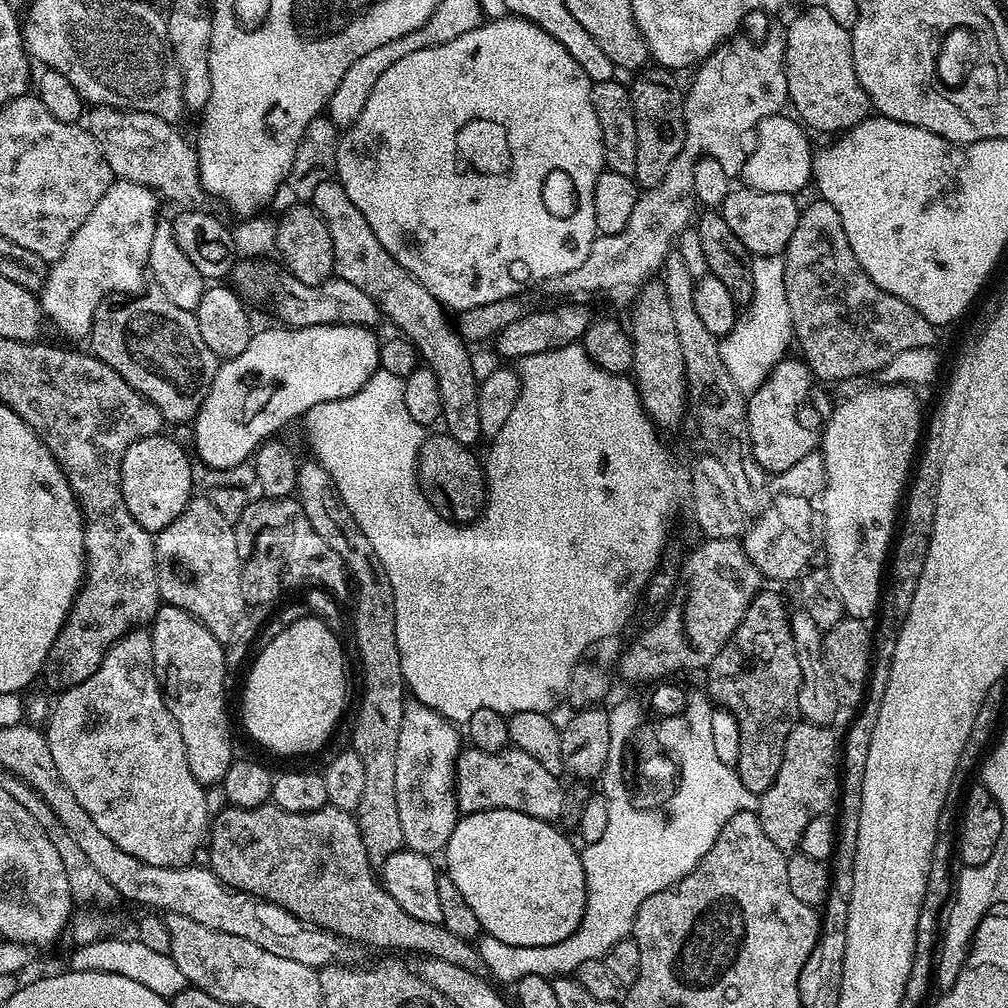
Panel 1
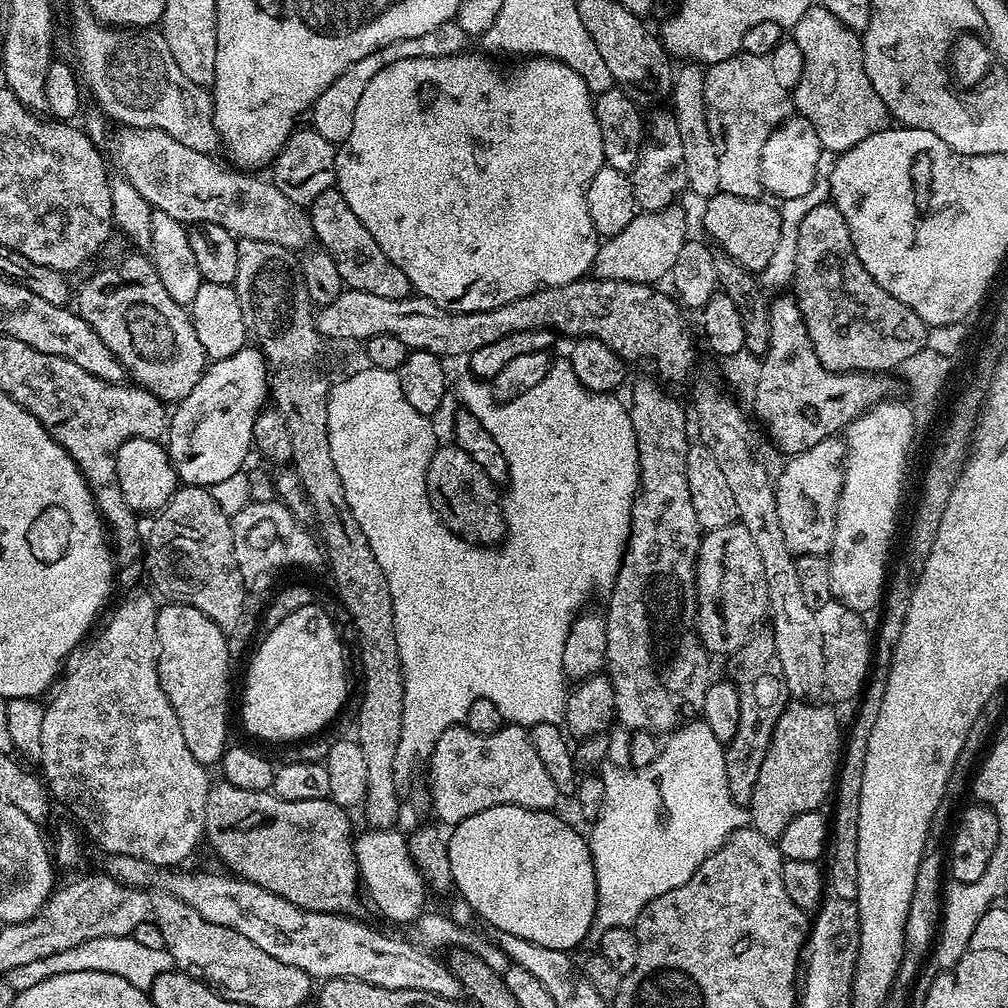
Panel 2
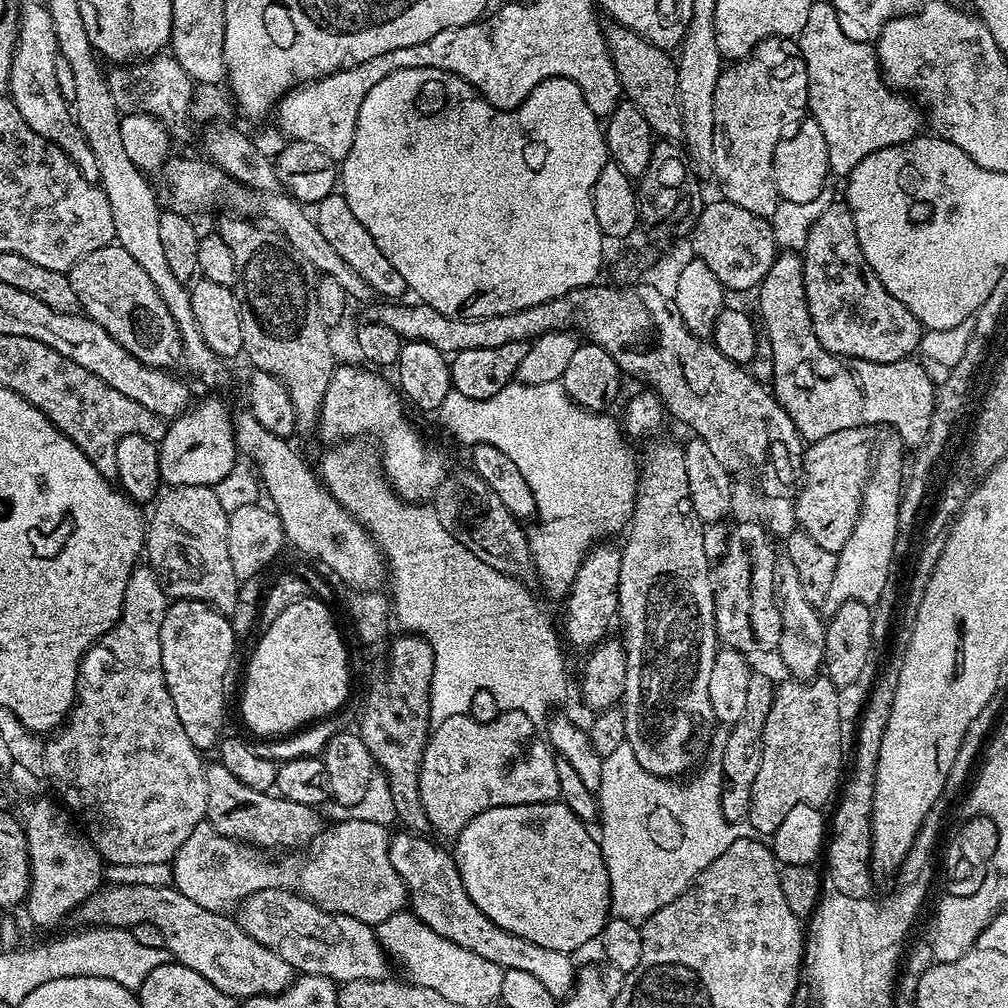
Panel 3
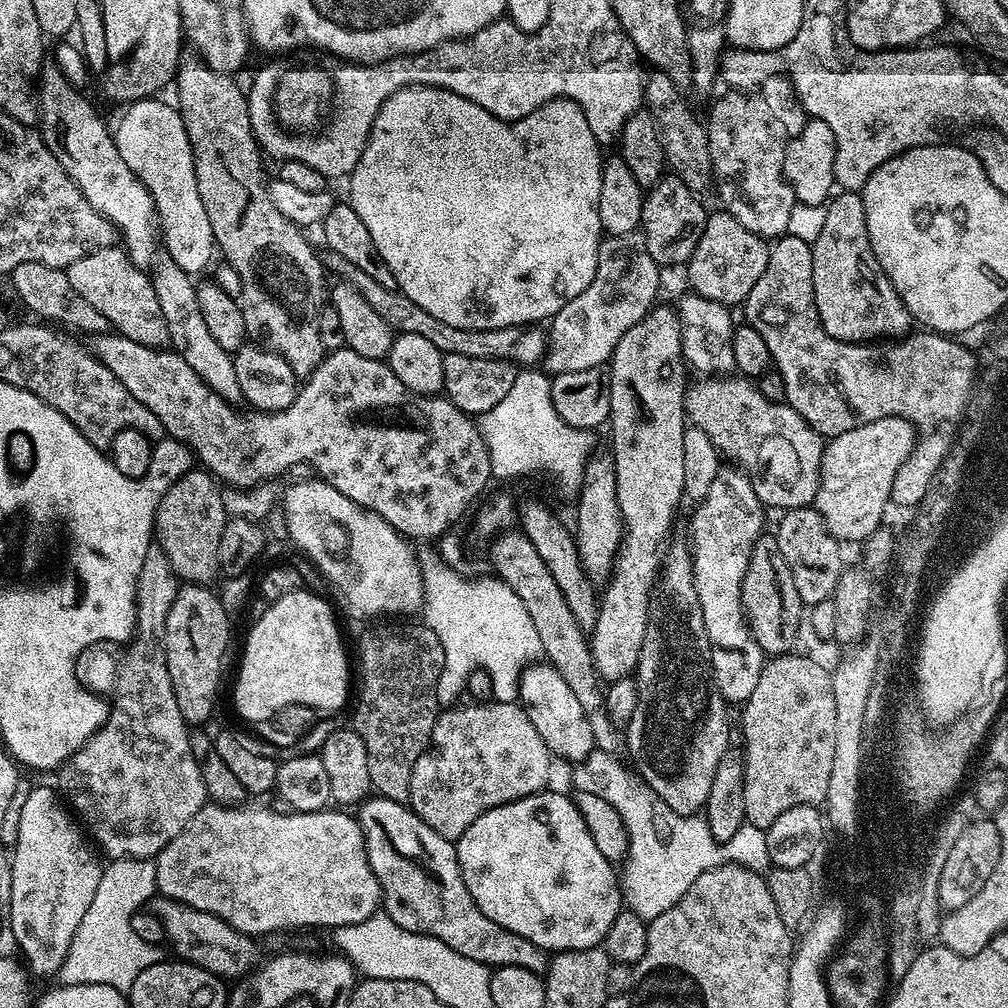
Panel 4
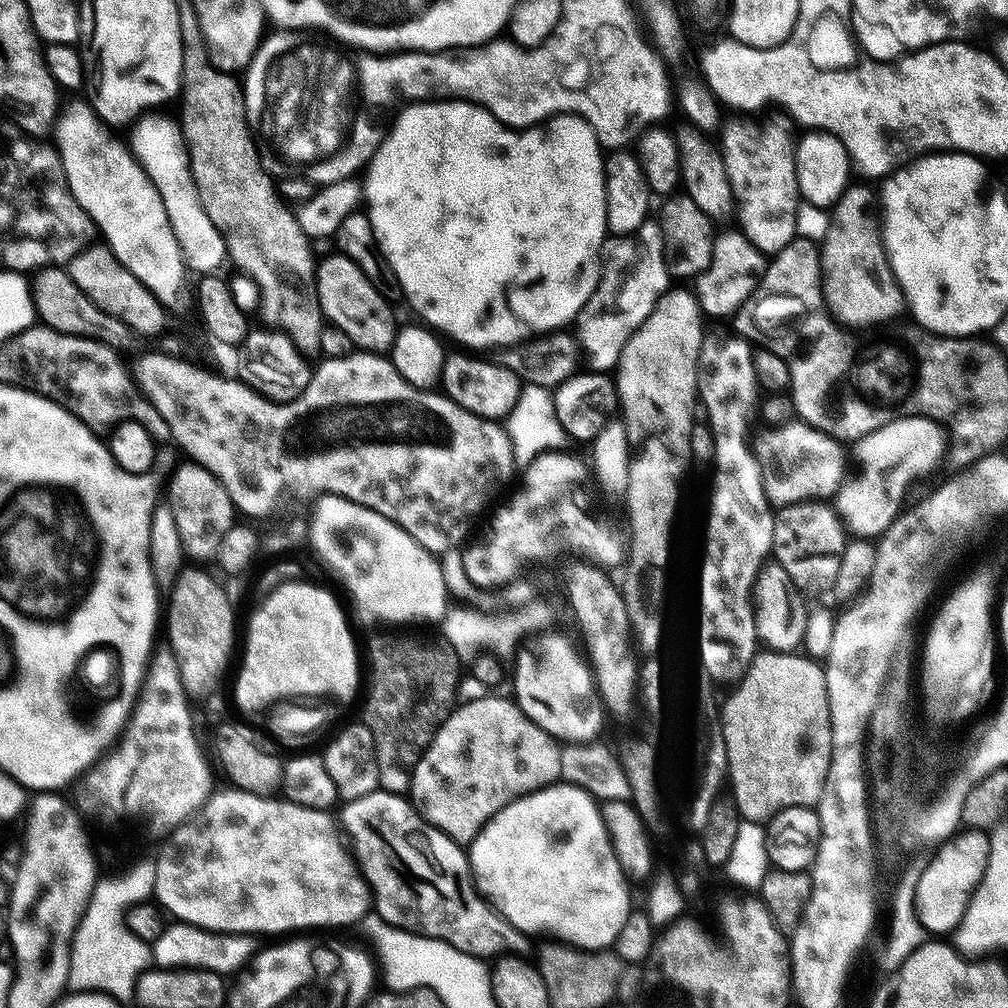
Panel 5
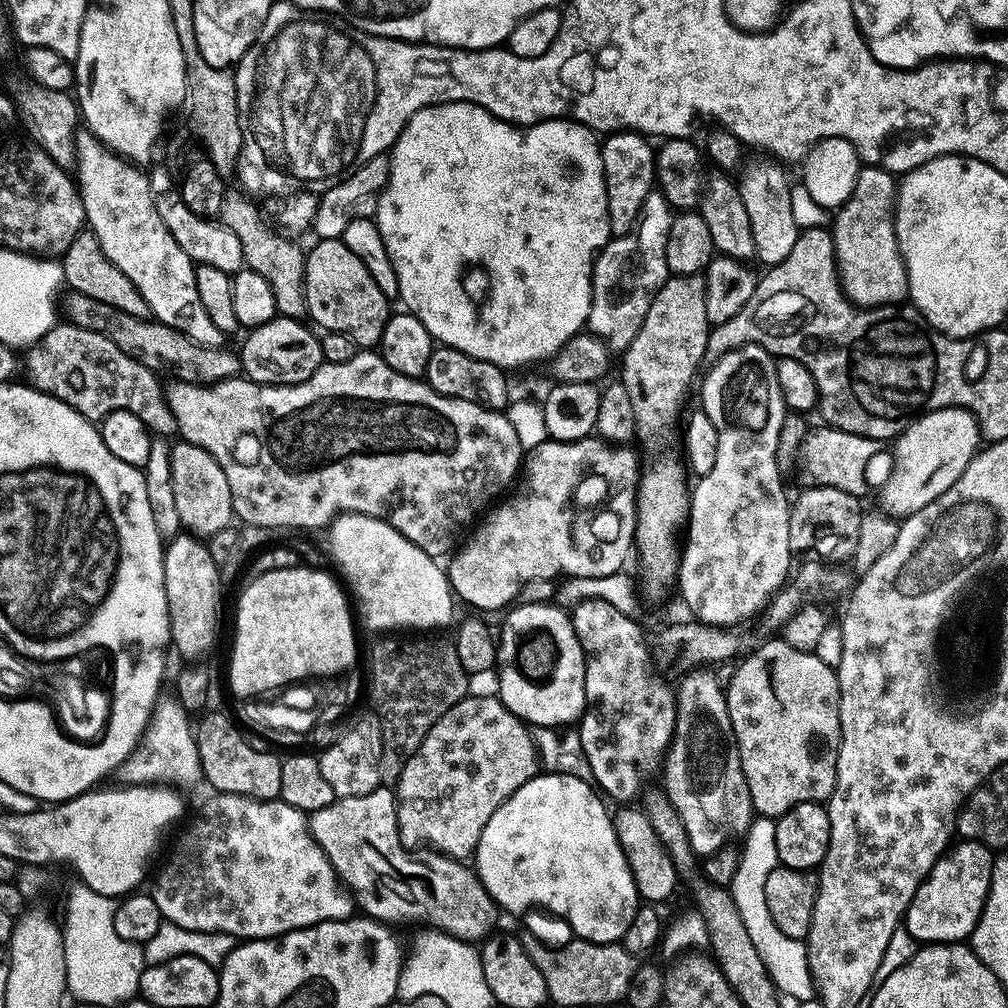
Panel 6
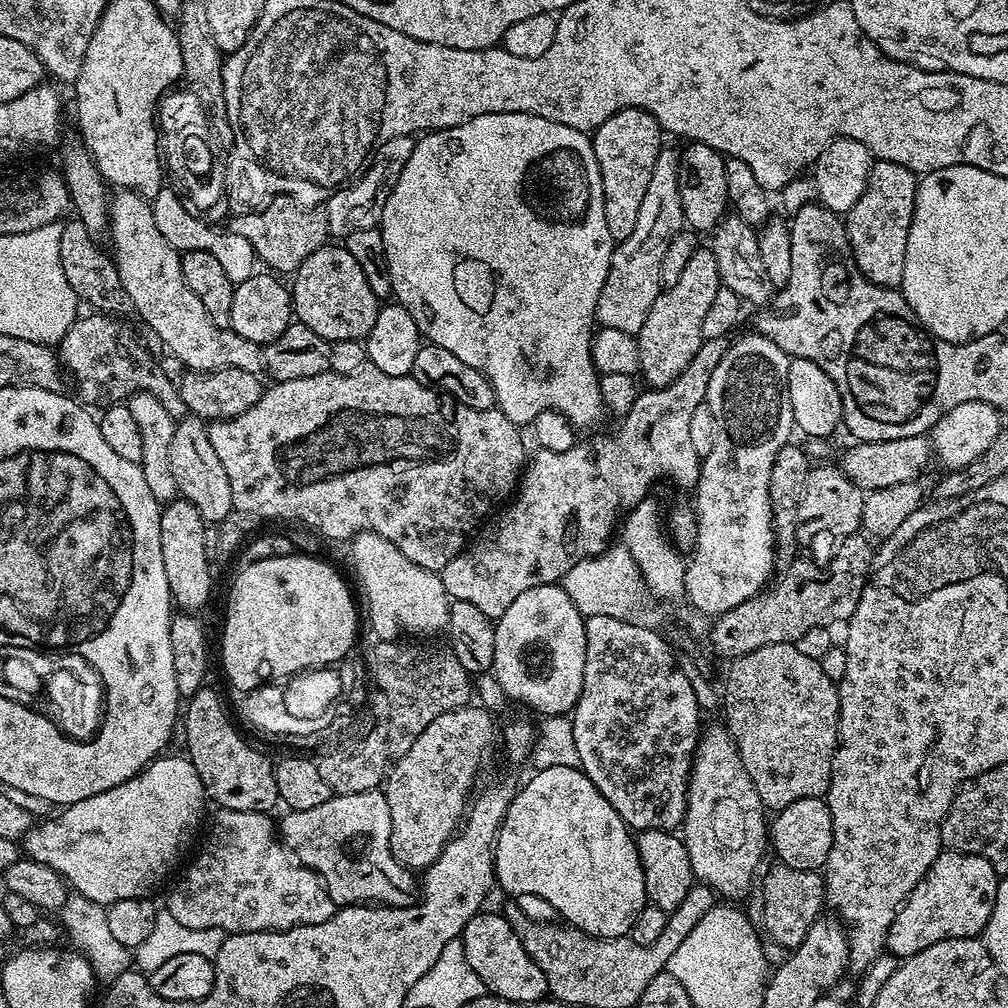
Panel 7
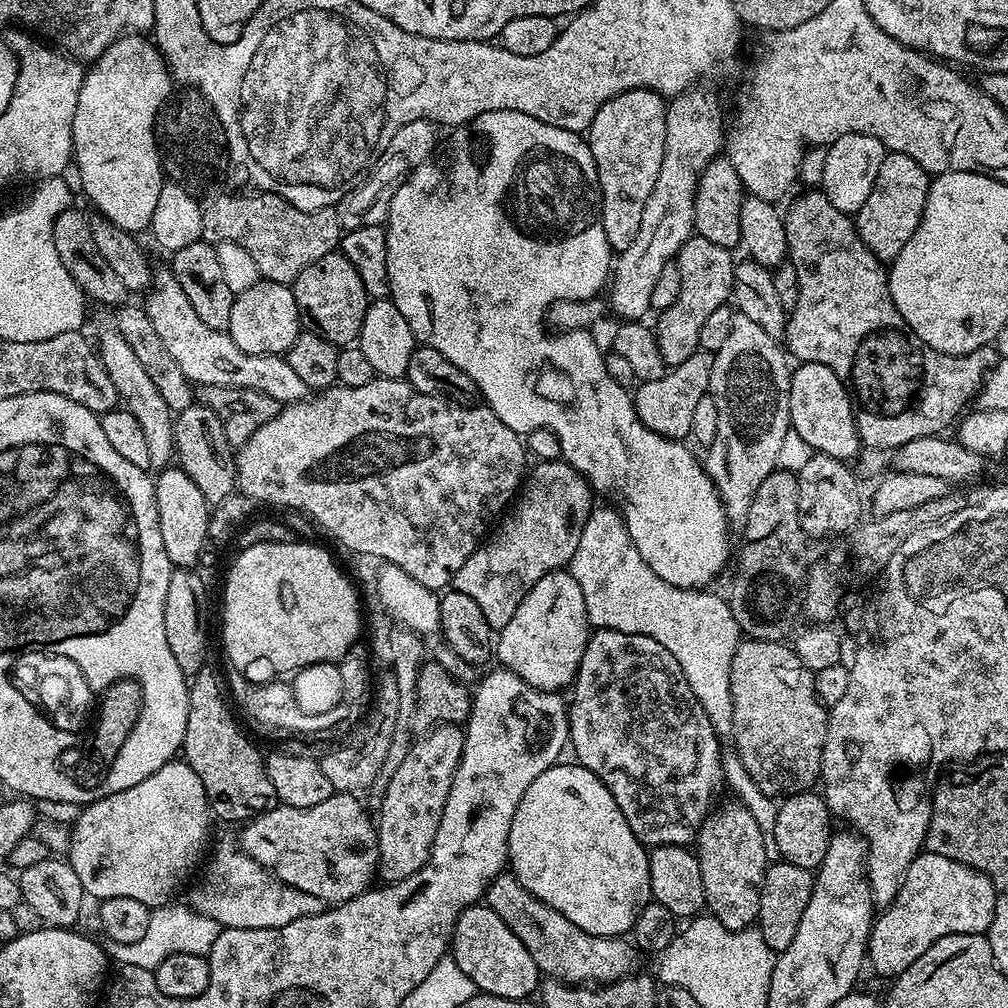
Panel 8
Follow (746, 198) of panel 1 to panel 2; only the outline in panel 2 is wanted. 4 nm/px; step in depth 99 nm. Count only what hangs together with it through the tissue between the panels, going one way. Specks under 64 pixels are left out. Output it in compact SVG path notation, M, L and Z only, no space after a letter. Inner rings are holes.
M732 190L715 192L713 196L707 197L703 204L705 232L703 235L721 253L731 256L753 274L763 272L766 262L774 258L774 250L778 250L778 238L782 234L779 207L775 203L767 204L764 198L747 200Z

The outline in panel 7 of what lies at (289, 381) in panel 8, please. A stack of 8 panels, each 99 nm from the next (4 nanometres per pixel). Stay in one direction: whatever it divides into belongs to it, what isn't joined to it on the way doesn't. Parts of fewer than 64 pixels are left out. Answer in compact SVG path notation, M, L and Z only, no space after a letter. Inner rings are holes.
M117 191L108 206L107 235L112 238L116 269L126 294L130 294L135 315L148 323L149 330L168 347L165 349L171 355L199 372L237 368L259 373L263 369L261 345L242 338L231 328L219 328L210 322L210 314L206 314L202 302L194 298L194 290L182 278L181 253L162 238L154 222L152 204L145 197L137 192Z

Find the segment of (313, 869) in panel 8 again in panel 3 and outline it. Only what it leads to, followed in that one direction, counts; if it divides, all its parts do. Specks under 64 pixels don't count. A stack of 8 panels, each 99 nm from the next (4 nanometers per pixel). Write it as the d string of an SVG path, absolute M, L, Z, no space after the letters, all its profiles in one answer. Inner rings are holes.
M400 830L397 836L395 833L388 841L388 849L390 862L394 862L394 870L398 870L398 874L404 879L404 885L408 887L411 911L422 923L430 926L430 930L458 946L469 948L474 954L486 958L486 962L494 962L502 969L527 970L532 977L538 978L538 982L542 982L542 986L546 986L546 990L550 990L550 994L558 998L563 998L572 991L572 983L575 982L578 971L578 964L572 961L573 957L562 950L550 950L546 946L538 946L526 938L510 934L499 928L493 920L486 918L486 914L482 914L482 910L478 910L478 906L470 898L451 851L443 852L438 845L431 844L428 838L407 830Z

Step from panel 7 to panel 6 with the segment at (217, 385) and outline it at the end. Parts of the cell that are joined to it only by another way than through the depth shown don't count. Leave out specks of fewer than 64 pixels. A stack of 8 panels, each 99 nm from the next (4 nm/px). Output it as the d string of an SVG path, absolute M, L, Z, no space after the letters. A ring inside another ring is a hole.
M69 291L67 295L62 300L63 315L64 312L68 315L65 316L67 323L94 330L110 338L110 342L114 342L114 346L118 346L122 354L130 354L130 358L142 362L142 366L146 366L151 372L169 372L173 381L203 386L222 383L223 380L231 380L241 375L239 355L235 351L227 352L227 347L203 348L155 318L126 314L126 310L106 306L106 302L98 302L81 292Z

